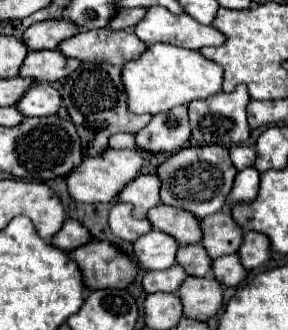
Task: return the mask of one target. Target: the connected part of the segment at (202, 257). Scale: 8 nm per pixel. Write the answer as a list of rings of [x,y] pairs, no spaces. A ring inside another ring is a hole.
[[[201,244],[181,246],[177,252],[177,264],[181,264],[189,276],[207,276],[211,272],[211,262]]]

